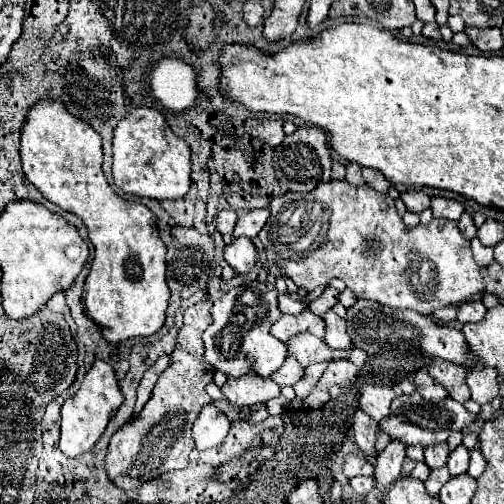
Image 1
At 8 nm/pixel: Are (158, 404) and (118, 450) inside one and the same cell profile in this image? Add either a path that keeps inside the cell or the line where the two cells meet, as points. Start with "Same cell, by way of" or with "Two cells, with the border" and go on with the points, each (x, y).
Same cell, by way of (138, 429)

